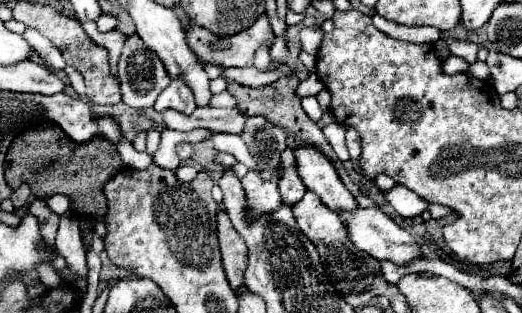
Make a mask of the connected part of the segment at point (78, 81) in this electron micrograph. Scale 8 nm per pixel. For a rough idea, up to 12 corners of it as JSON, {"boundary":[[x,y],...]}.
{"boundary":[[68,65],[64,71],[70,77],[72,89],[84,97],[84,77]]}

